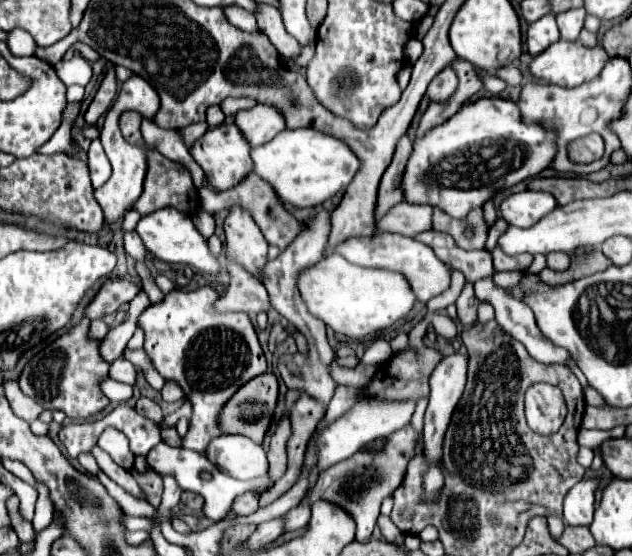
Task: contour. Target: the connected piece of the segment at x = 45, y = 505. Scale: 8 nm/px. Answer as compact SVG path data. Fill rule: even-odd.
M35 480L35 488L39 492L39 500L37 500L37 508L35 508L33 528L35 528L35 532L41 532L53 518L53 502L51 502L51 496L49 496L49 492L47 492L43 482Z

